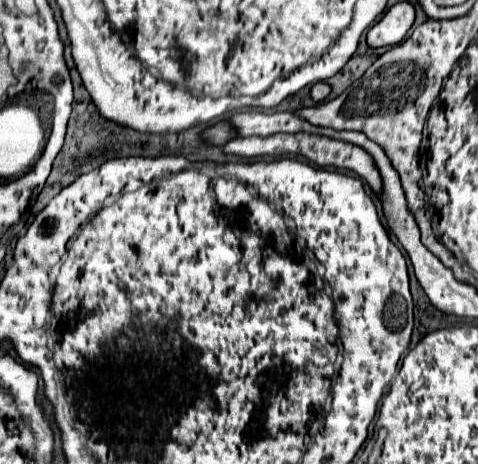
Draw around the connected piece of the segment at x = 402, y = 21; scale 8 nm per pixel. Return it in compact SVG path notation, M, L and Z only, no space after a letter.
M396 3L390 7L384 17L368 31L366 43L370 49L380 49L380 47L392 47L398 45L408 29L414 23L414 5L410 3Z

